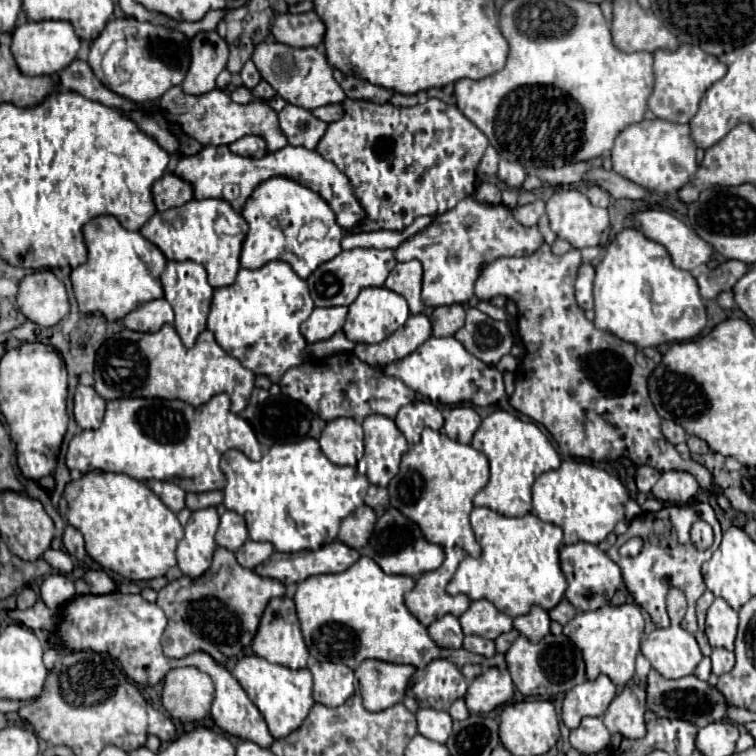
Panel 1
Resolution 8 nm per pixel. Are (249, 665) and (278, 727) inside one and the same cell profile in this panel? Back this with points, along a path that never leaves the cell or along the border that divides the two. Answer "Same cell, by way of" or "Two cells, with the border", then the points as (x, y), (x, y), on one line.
Same cell, by way of (266, 690), (267, 704)

